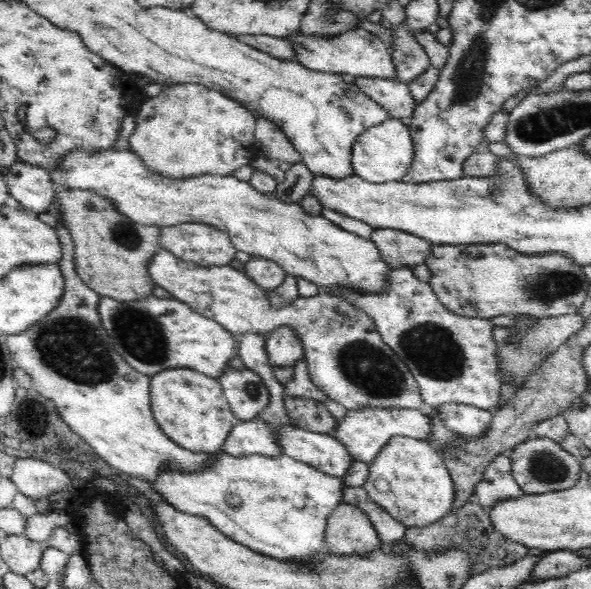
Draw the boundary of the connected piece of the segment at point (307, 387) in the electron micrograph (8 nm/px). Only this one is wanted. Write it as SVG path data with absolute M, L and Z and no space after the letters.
M306 357L301 358L291 366L294 373L291 379L285 384L285 393L296 395L302 398L314 399L324 403L327 409L339 420L346 414L347 408L337 403L330 396L320 390L320 387L312 381Z

